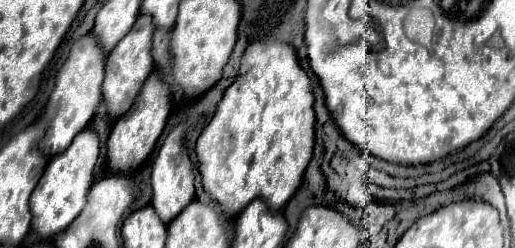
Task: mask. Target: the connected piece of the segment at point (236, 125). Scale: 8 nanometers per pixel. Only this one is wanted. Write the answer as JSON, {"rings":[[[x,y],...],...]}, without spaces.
{"rings":[[[254,41],[240,65],[236,81],[226,89],[218,109],[196,141],[204,191],[226,215],[238,215],[250,199],[266,199],[270,209],[280,211],[298,189],[314,147],[314,95],[308,75],[302,71],[292,45],[282,41]]]}

